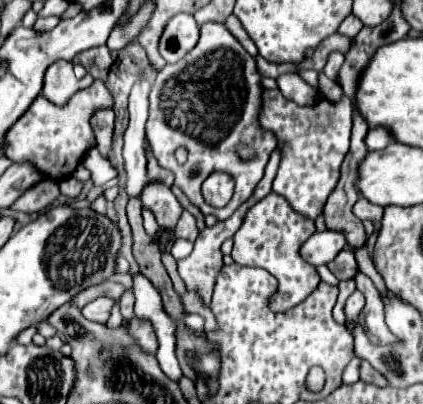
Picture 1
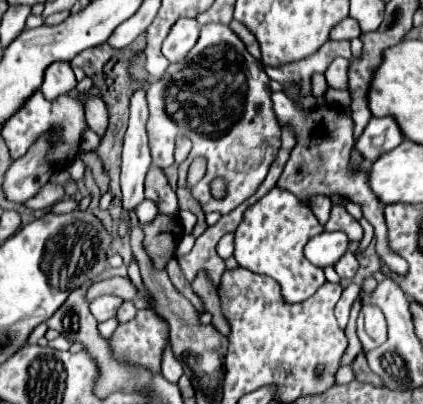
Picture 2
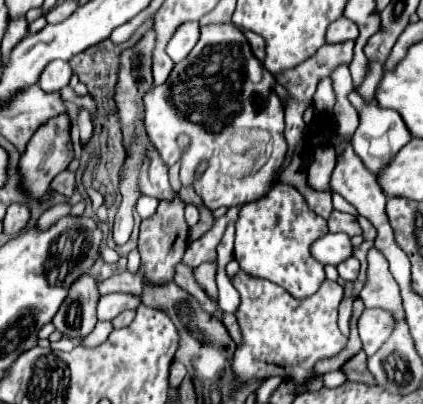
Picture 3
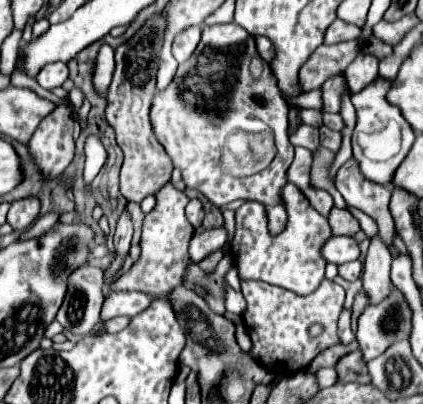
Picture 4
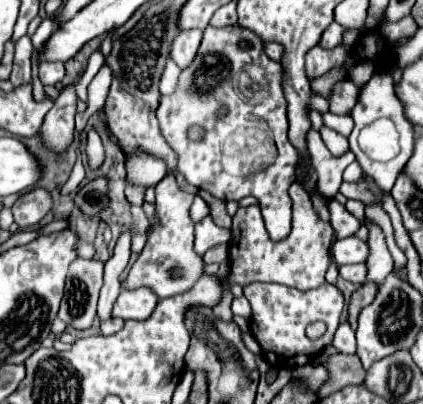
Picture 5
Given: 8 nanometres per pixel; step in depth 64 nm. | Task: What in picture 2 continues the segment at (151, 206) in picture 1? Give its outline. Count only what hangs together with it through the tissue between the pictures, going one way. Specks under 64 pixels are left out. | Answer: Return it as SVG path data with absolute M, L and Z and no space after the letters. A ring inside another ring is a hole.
M150 166L148 174L146 174L144 198L156 202L158 214L164 214L164 216L174 218L180 210L178 200L176 200L176 192L168 186L168 180L166 180L162 168L158 168L158 166Z

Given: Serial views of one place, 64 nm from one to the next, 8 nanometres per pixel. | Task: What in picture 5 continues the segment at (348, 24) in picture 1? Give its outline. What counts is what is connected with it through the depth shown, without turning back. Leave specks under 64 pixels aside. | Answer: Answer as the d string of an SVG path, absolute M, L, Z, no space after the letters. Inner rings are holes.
M332 22L332 24L324 30L322 40L320 40L320 46L322 46L322 48L334 48L336 44L340 44L340 42L342 42L344 32L348 32L348 28L344 28L344 26L340 26L340 24Z

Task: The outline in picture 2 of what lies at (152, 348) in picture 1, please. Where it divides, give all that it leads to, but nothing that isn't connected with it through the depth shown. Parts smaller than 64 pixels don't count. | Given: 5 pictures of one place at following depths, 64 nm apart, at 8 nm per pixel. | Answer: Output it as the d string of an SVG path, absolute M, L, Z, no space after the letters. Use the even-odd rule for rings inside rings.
M140 310L134 320L120 324L110 340L118 358L146 366L158 374L162 350L168 340L168 324L154 312Z

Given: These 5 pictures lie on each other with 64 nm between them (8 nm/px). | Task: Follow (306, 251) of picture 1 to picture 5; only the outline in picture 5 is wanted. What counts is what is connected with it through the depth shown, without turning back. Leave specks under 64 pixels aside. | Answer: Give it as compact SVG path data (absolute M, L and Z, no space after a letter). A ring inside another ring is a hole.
M356 236L352 238L340 238L330 246L330 258L342 266L342 264L358 264L366 262L368 258L368 244L358 240Z

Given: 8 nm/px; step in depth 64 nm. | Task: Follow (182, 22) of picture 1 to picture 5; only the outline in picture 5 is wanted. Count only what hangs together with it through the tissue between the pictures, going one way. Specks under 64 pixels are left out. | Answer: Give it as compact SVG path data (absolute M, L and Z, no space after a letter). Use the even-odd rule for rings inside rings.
M186 30L186 32L180 32L176 36L176 40L172 42L172 60L180 66L180 68L186 68L188 64L192 64L196 52L198 52L198 46L200 46L200 40L202 40L202 30Z

